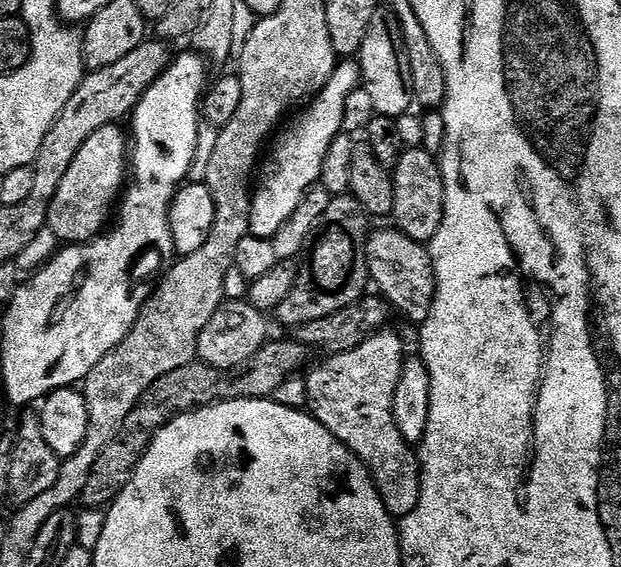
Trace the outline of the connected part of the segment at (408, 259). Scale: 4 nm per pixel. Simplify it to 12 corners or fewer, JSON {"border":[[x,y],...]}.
{"border":[[402,230],[365,240],[372,285],[409,322],[427,320],[437,277]]}

